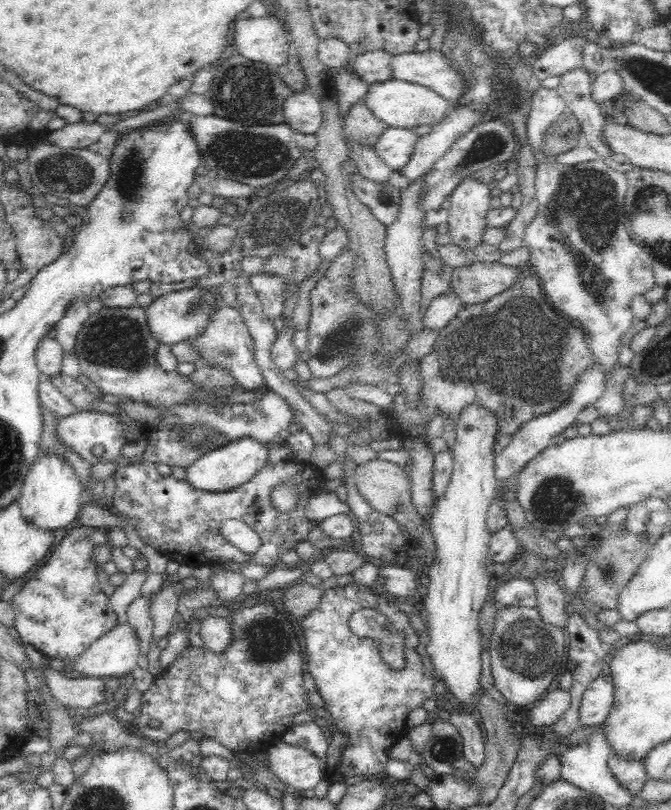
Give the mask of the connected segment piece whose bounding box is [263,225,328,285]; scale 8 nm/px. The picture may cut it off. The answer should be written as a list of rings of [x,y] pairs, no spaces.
[[[314,226],[308,232],[300,234],[300,241],[290,245],[277,257],[270,257],[264,266],[263,272],[272,276],[282,277],[286,285],[291,282],[300,282],[312,274],[321,261],[319,246],[328,234],[325,226]]]

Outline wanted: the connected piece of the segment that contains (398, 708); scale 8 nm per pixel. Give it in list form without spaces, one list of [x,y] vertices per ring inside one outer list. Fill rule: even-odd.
[[[355,580],[344,586],[331,586],[326,589],[321,596],[321,601],[314,610],[310,610],[301,618],[304,627],[304,638],[306,638],[306,661],[308,661],[308,670],[316,686],[318,694],[326,703],[326,710],[330,714],[331,722],[323,722],[324,726],[330,728],[332,732],[346,732],[350,734],[348,747],[342,752],[340,760],[340,771],[343,776],[362,775],[363,778],[381,777],[389,761],[388,752],[396,739],[403,737],[404,720],[407,720],[408,712],[416,708],[421,708],[423,702],[428,699],[436,699],[435,683],[436,674],[434,674],[428,665],[425,657],[417,652],[420,635],[415,632],[411,626],[409,616],[398,609],[394,603],[389,602],[386,597],[374,593],[372,589],[365,586],[359,586]],[[363,608],[382,611],[387,617],[387,627],[392,630],[399,630],[406,633],[406,668],[404,670],[392,670],[384,660],[380,658],[377,645],[368,638],[361,638],[352,633],[349,628],[349,620],[353,613]]]

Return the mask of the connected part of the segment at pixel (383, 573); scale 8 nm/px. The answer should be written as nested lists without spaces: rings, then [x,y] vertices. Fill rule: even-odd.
[[[404,563],[380,566],[378,574],[379,581],[390,594],[400,599],[416,598],[418,602],[422,602],[419,580],[416,580],[416,575],[409,566]]]

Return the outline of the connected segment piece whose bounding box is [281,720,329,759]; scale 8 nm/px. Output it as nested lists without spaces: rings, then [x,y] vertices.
[[[313,720],[300,724],[293,723],[284,731],[281,740],[312,750],[312,753],[320,756],[320,759],[325,759],[329,744],[329,740],[322,730],[322,722]]]

